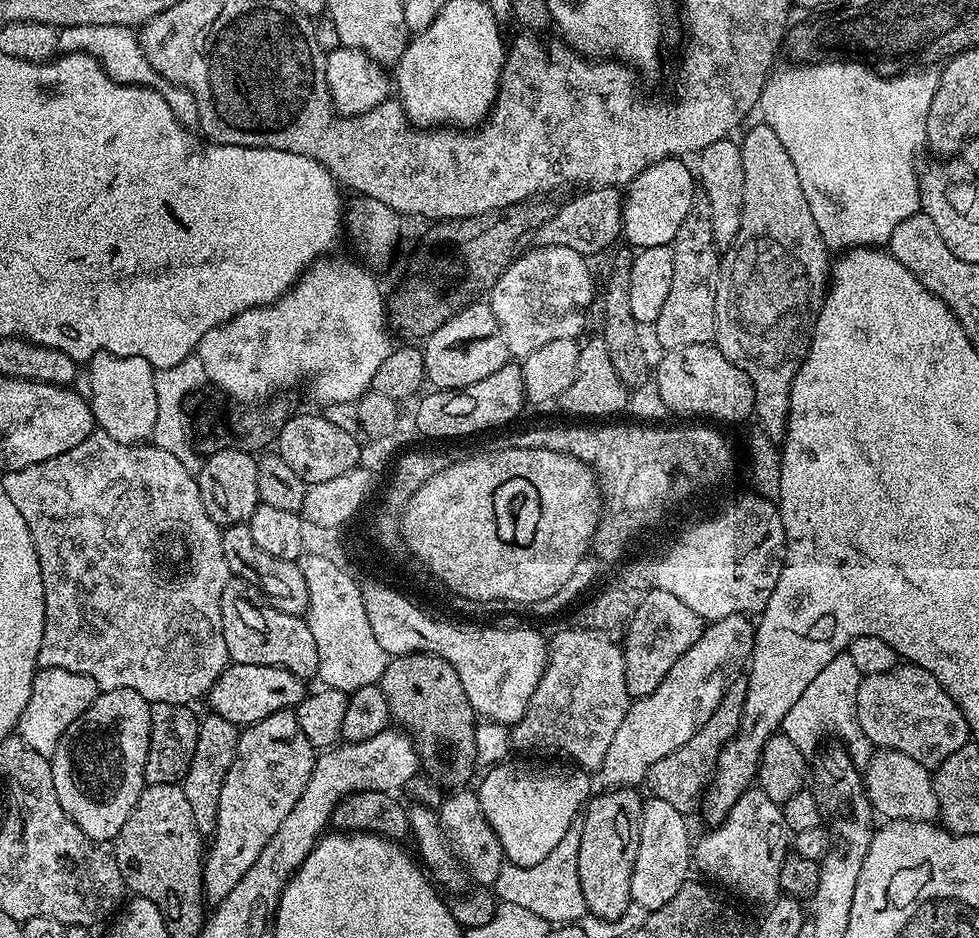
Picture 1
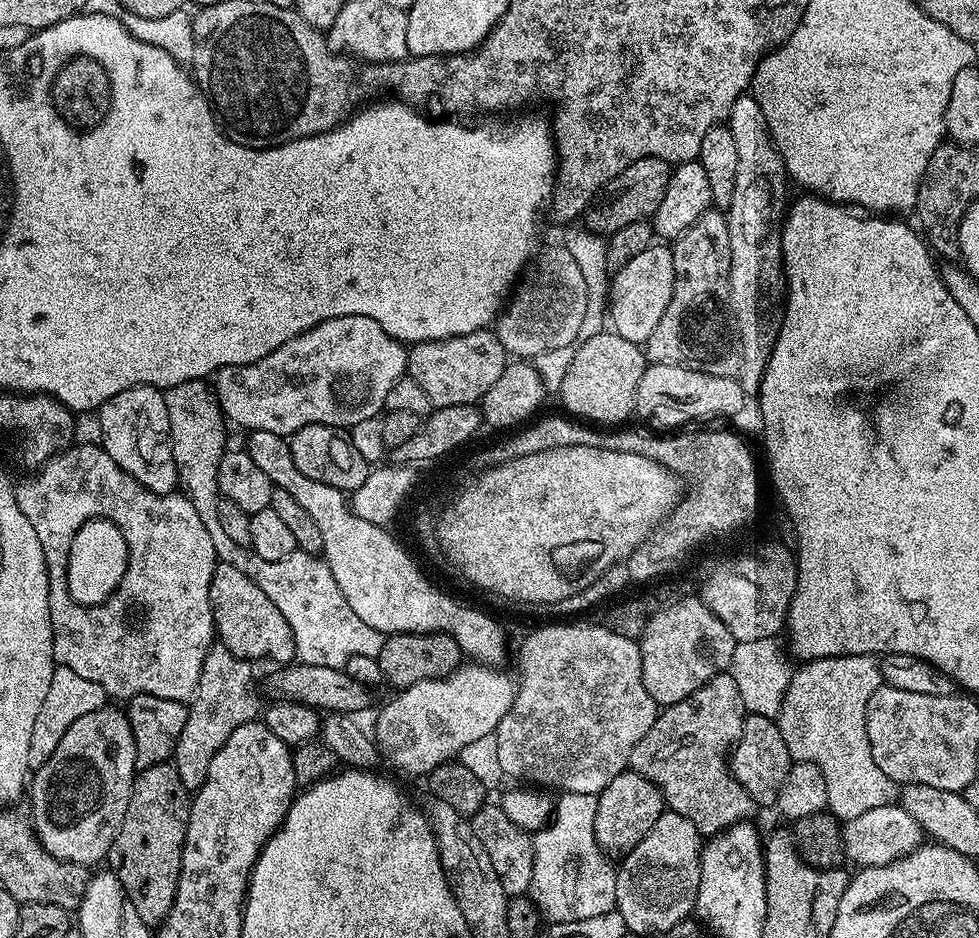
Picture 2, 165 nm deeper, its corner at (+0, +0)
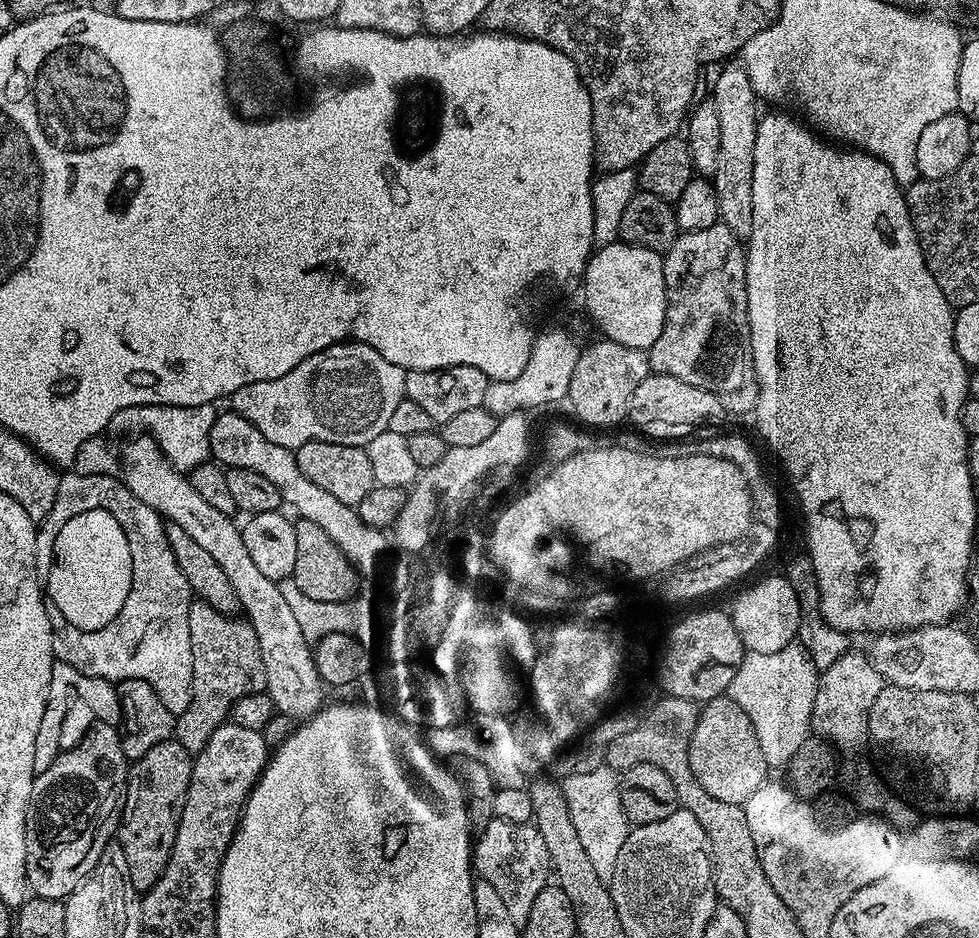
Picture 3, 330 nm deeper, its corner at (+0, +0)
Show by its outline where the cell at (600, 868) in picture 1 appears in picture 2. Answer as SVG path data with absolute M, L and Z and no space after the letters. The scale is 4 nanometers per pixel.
M625 770L617 774L614 779L596 796L596 813L594 814L594 838L597 846L605 853L623 854L628 852L646 834L650 834L650 826L658 822L658 818L666 810L664 796L642 774Z

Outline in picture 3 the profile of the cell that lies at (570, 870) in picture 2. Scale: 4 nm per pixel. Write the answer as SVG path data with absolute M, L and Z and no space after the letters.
M607 766L595 768L588 774L578 770L568 775L564 781L564 797L568 799L574 830L578 830L579 841L594 870L598 870L598 878L605 882L611 881L614 862L618 862L618 850L622 850L622 842L626 842L630 831L630 821L622 806L621 777Z

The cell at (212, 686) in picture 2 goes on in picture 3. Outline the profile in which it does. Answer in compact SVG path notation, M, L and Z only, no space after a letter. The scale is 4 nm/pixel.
M203 602L193 603L190 614L190 650L194 654L194 678L192 679L192 704L187 710L185 710L180 716L176 717L176 731L174 733L174 739L178 741L182 746L186 746L186 750L190 753L197 753L203 750L206 746L206 742L210 742L210 734L214 734L214 730L218 730L218 726L225 723L229 719L232 711L232 704L238 702L244 695L254 694L255 692L263 692L266 689L266 674L264 673L264 667L262 666L262 654L258 650L258 638L254 634L252 625L248 623L247 619L239 618L240 620L232 620L236 618L229 618L225 613L214 610L214 606L205 604Z

